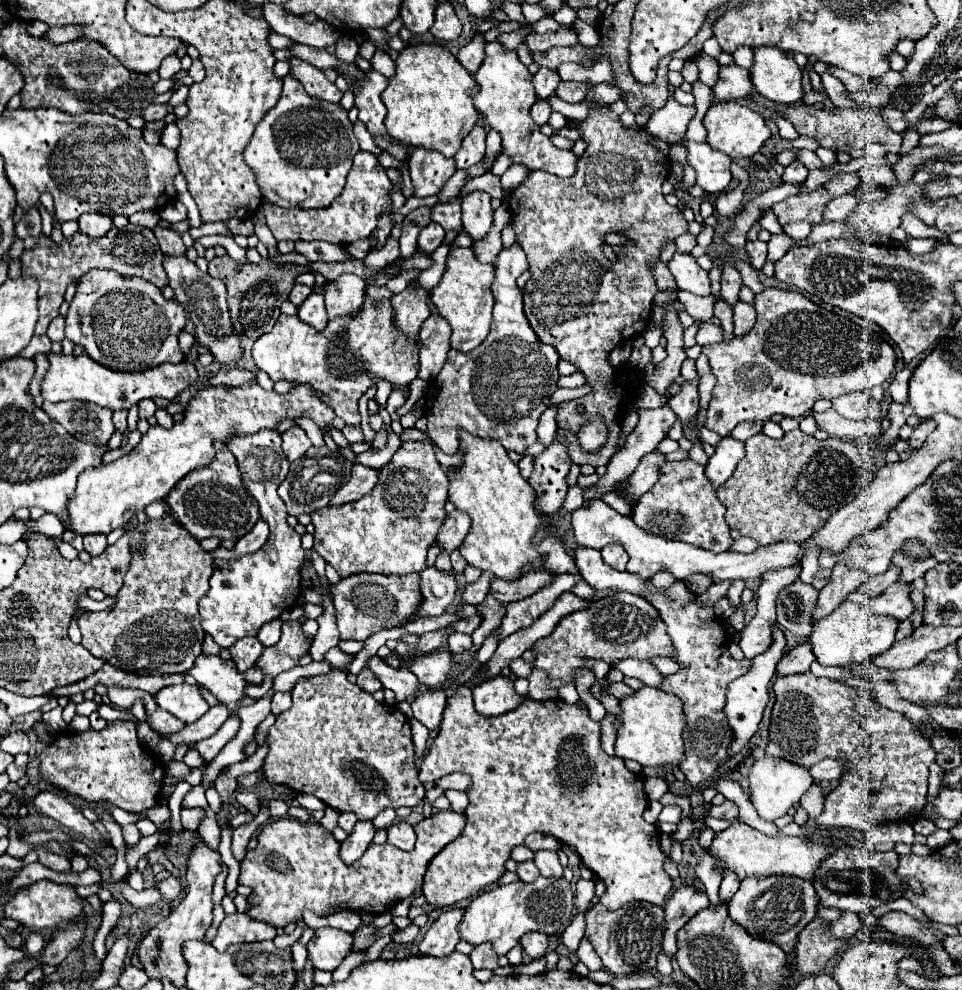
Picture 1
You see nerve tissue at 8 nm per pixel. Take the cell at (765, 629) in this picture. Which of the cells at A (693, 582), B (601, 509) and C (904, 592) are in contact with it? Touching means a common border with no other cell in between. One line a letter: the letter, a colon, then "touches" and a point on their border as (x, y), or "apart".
A: apart
B: touches (776, 570)
C: apart

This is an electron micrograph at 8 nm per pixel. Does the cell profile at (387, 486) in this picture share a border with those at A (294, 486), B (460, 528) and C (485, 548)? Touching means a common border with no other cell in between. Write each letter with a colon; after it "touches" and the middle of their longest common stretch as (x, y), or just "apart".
A: touches (319, 509)
B: touches (439, 529)
C: touches (448, 486)

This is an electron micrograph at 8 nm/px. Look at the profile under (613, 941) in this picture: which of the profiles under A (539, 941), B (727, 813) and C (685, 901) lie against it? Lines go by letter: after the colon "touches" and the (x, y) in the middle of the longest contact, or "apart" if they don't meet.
A: apart
B: apart
C: touches (663, 930)

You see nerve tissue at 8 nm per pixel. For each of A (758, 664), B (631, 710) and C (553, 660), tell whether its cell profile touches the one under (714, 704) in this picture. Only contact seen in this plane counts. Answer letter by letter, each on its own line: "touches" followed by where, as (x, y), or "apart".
A: touches (725, 705)
B: touches (684, 720)
C: touches (661, 622)

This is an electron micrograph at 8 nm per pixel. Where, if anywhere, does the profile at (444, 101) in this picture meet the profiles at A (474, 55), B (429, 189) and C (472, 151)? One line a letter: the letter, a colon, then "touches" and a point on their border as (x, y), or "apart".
A: touches (461, 65)
B: touches (434, 150)
C: touches (465, 137)

